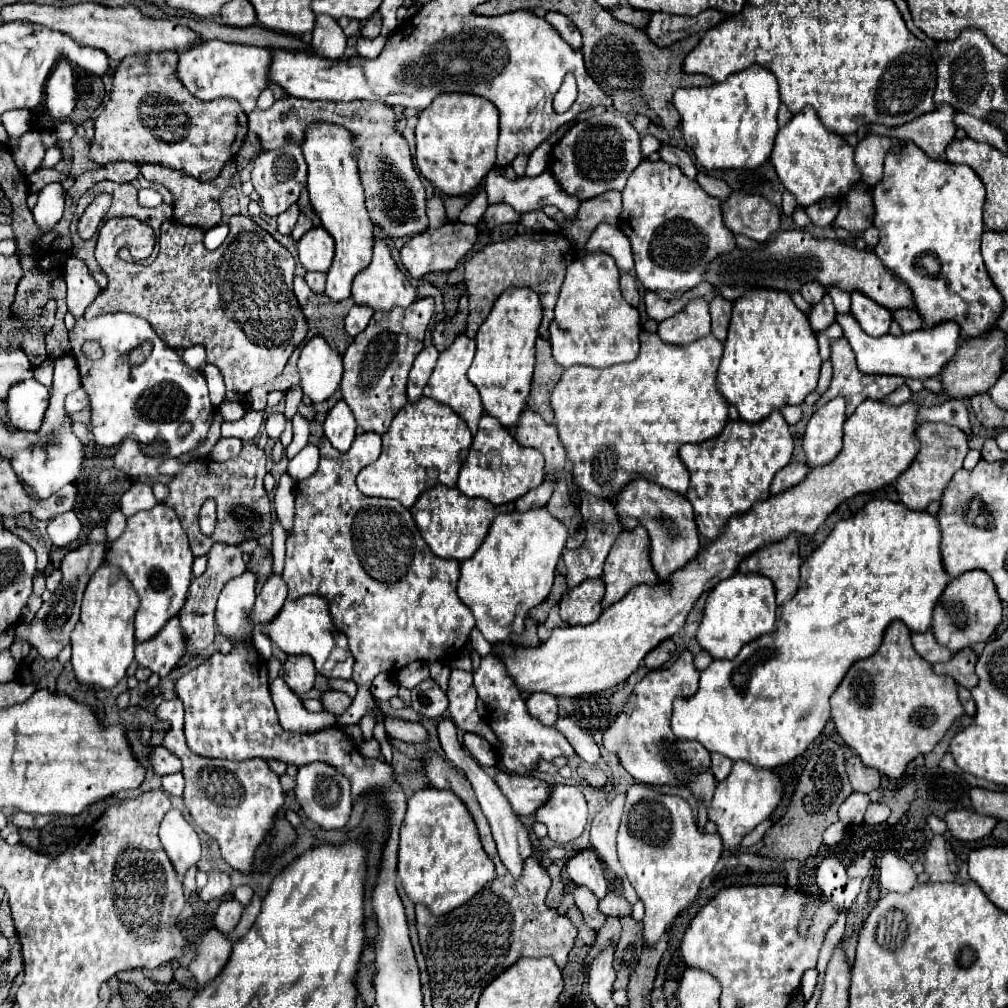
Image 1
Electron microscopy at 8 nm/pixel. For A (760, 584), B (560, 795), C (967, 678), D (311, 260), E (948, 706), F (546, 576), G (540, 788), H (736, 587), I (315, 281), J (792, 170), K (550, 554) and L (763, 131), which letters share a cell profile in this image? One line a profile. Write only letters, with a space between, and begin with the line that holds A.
A H
B
C
D
E
F K
G
I
J
L

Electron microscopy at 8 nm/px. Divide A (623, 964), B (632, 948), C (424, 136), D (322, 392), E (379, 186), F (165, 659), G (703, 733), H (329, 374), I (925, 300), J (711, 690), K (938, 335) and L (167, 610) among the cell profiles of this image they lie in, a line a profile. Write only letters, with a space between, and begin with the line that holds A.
A B
C
D H
E
F
G J
I
K
L

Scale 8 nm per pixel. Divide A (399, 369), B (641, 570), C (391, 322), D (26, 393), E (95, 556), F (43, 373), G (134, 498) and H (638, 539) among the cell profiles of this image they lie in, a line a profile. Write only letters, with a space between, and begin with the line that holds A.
A C
B H
D
E
F
G

